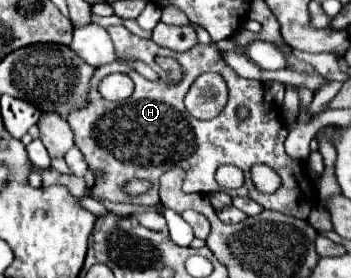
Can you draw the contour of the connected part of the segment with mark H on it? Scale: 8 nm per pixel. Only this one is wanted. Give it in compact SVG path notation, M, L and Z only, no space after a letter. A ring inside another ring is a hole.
M123 25L109 27L107 29L113 45L117 59L109 65L97 67L93 81L91 81L91 93L89 93L89 105L73 111L69 115L69 125L75 135L75 145L83 153L85 161L89 163L91 171L97 177L95 185L91 187L91 197L95 201L111 201L111 203L135 203L135 205L157 205L159 201L159 177L175 165L183 167L185 171L191 171L187 175L187 181L183 181L183 191L185 193L213 193L219 191L221 187L215 181L215 169L223 163L231 163L239 167L245 175L245 183L239 189L229 189L227 193L231 197L235 195L245 195L251 197L253 201L261 203L265 209L281 211L285 215L301 217L307 219L311 207L313 207L313 183L305 173L305 167L301 163L293 161L285 149L283 143L288 136L288 130L285 129L279 111L275 105L269 105L263 101L263 85L261 81L253 79L243 79L239 77L221 57L221 51L215 45L203 45L197 43L193 49L185 53L173 53L169 49L159 47L151 39L141 39ZM155 55L165 55L179 59L181 71L185 77L177 81L175 85L169 83L169 75L161 73L159 81L149 81L143 75L139 75L135 69L129 67L129 61L143 61L147 65L153 65L153 69L159 69L159 65L153 61ZM205 71L215 71L221 73L223 79L229 85L229 103L225 105L225 111L219 113L219 117L201 121L195 119L187 113L183 105L183 97L187 95L191 83ZM109 73L127 73L131 79L135 79L135 91L129 99L125 101L107 101L99 93L99 83L103 77ZM239 105L245 105L251 109L251 117L245 121L239 121L235 117L235 109ZM253 165L269 165L279 177L281 177L281 187L275 193L261 193L255 183L251 181L251 167ZM299 177L301 177L301 205L299 205ZM127 179L147 179L153 183L151 191L139 197L127 197L121 193L121 185Z

